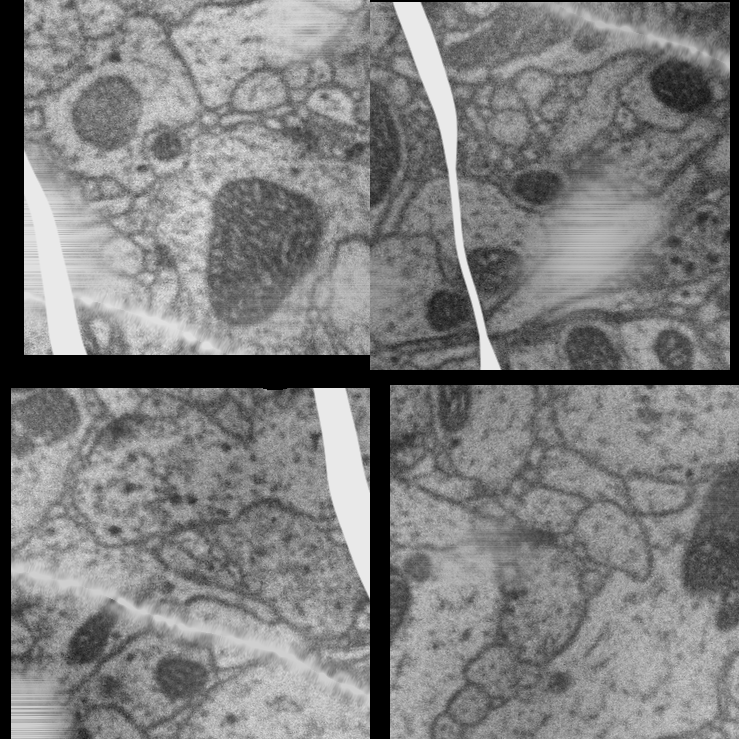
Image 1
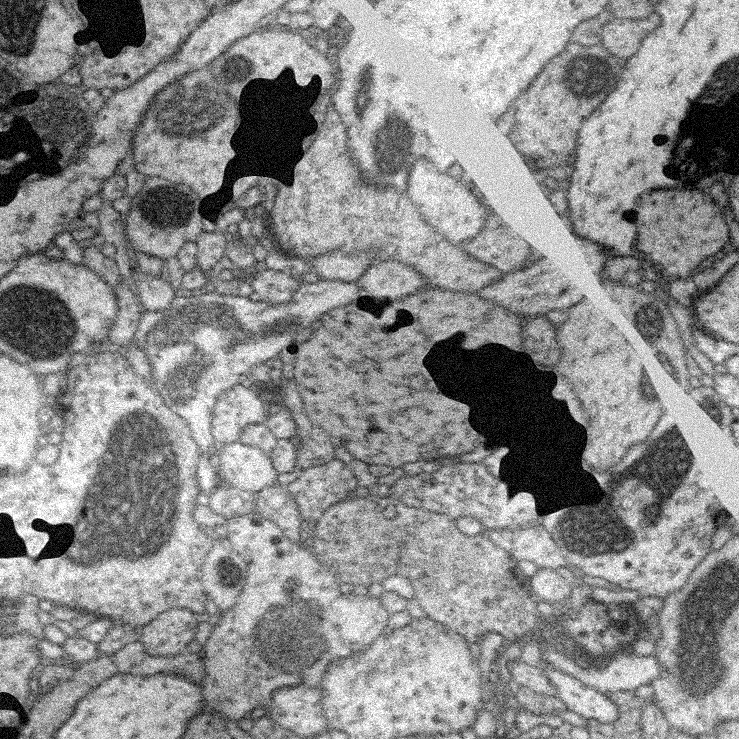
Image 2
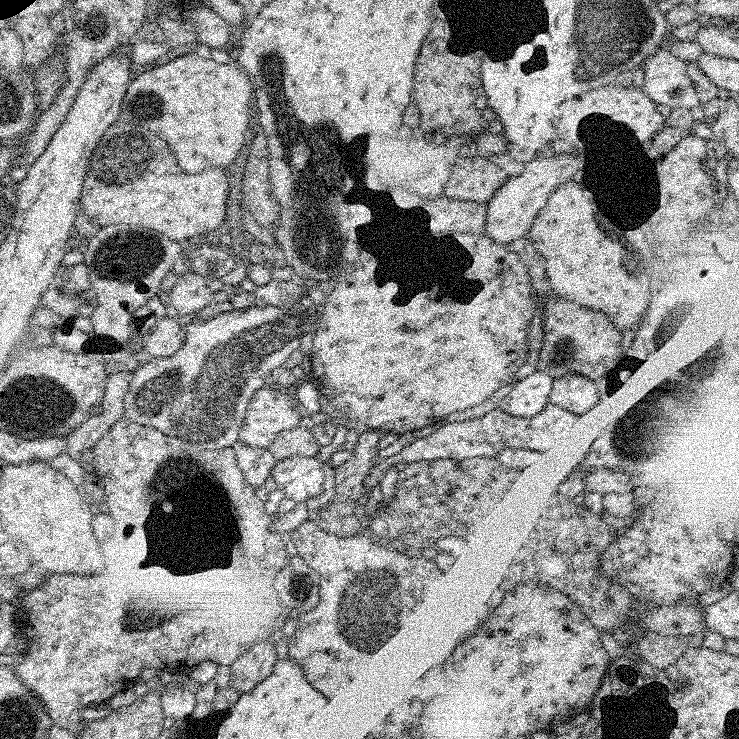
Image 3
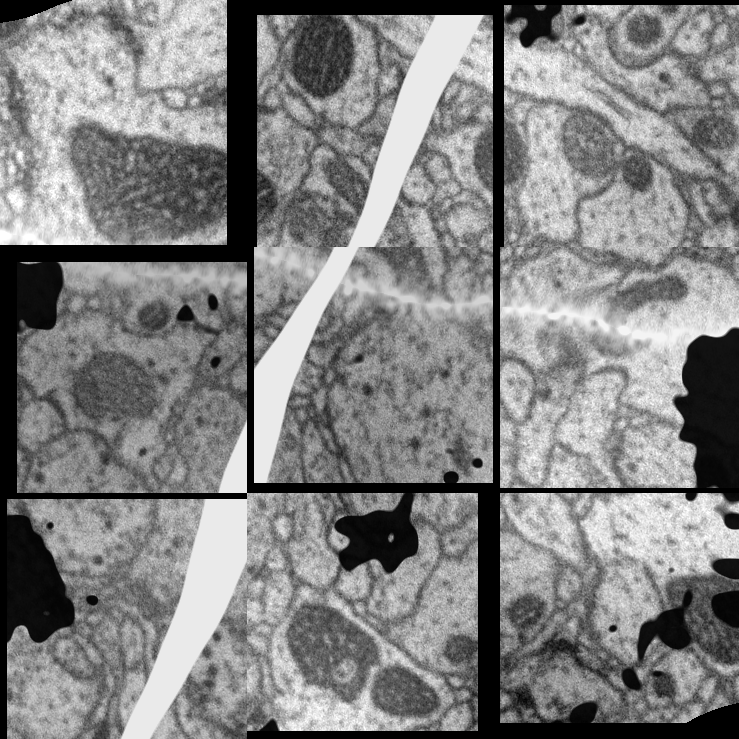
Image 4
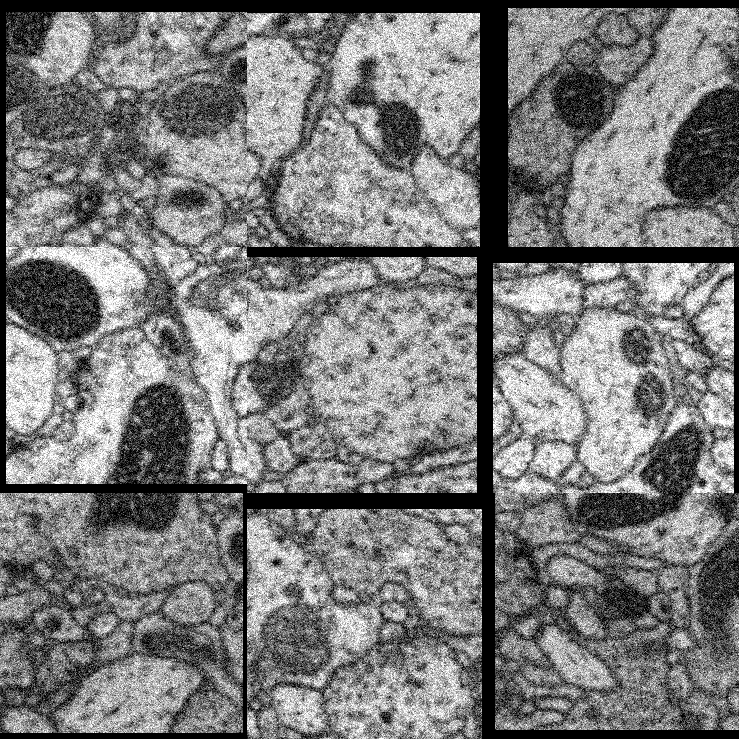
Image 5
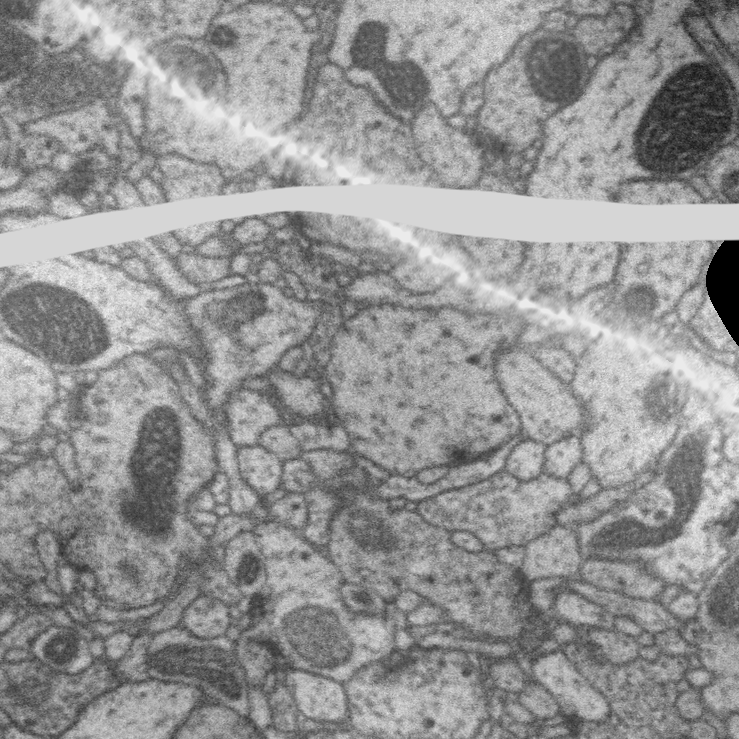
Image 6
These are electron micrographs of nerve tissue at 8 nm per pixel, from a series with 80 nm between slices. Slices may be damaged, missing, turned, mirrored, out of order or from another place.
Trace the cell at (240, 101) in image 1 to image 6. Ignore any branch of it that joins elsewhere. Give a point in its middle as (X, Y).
(208, 619)

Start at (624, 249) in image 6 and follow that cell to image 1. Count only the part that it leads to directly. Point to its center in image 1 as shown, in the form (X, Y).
(405, 514)

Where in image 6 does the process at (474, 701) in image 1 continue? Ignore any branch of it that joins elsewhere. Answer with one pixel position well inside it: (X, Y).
(586, 1)

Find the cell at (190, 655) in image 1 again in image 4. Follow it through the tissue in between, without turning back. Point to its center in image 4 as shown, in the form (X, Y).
(398, 576)

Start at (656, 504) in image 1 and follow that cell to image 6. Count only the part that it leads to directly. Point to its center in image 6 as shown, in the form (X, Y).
(422, 278)

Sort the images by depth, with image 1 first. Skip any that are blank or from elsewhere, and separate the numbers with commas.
1, 3, 4, 2, 5, 6

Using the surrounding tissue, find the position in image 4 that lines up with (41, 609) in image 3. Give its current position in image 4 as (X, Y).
(99, 37)

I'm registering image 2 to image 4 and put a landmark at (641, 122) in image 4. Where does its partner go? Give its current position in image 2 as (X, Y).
(196, 51)

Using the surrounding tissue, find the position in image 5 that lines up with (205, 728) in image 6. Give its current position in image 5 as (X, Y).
(194, 711)

